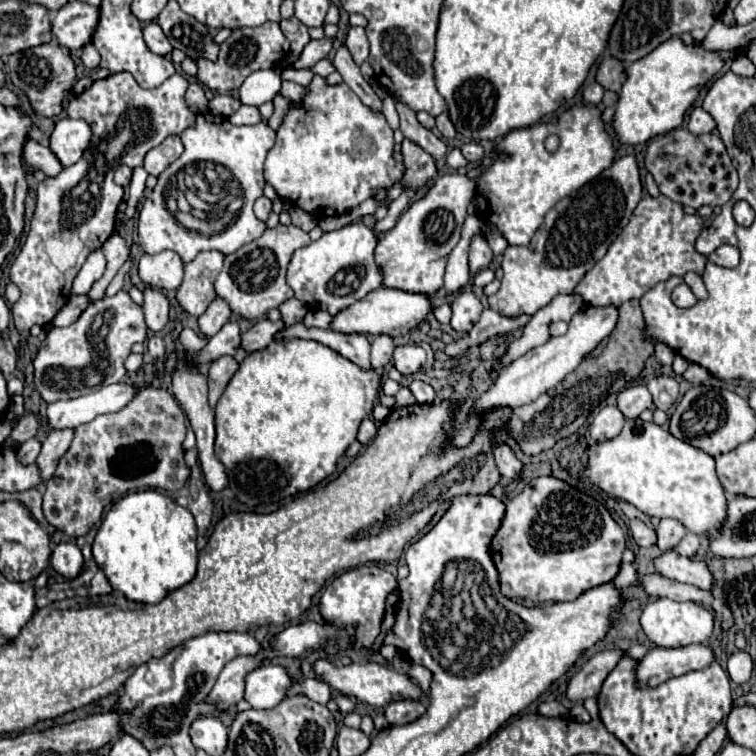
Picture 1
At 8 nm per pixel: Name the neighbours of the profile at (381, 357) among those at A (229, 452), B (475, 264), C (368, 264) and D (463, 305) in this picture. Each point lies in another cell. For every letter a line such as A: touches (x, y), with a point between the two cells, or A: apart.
A: touches (375, 369)
B: apart
C: apart
D: apart

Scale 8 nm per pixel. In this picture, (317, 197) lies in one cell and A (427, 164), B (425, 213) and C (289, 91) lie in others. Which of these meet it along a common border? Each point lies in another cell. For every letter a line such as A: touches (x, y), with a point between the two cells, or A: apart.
A: touches (402, 174)
B: apart
C: touches (301, 97)

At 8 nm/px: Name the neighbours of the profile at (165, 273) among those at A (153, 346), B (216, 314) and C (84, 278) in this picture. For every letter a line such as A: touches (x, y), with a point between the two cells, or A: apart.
A: apart
B: apart
C: apart

